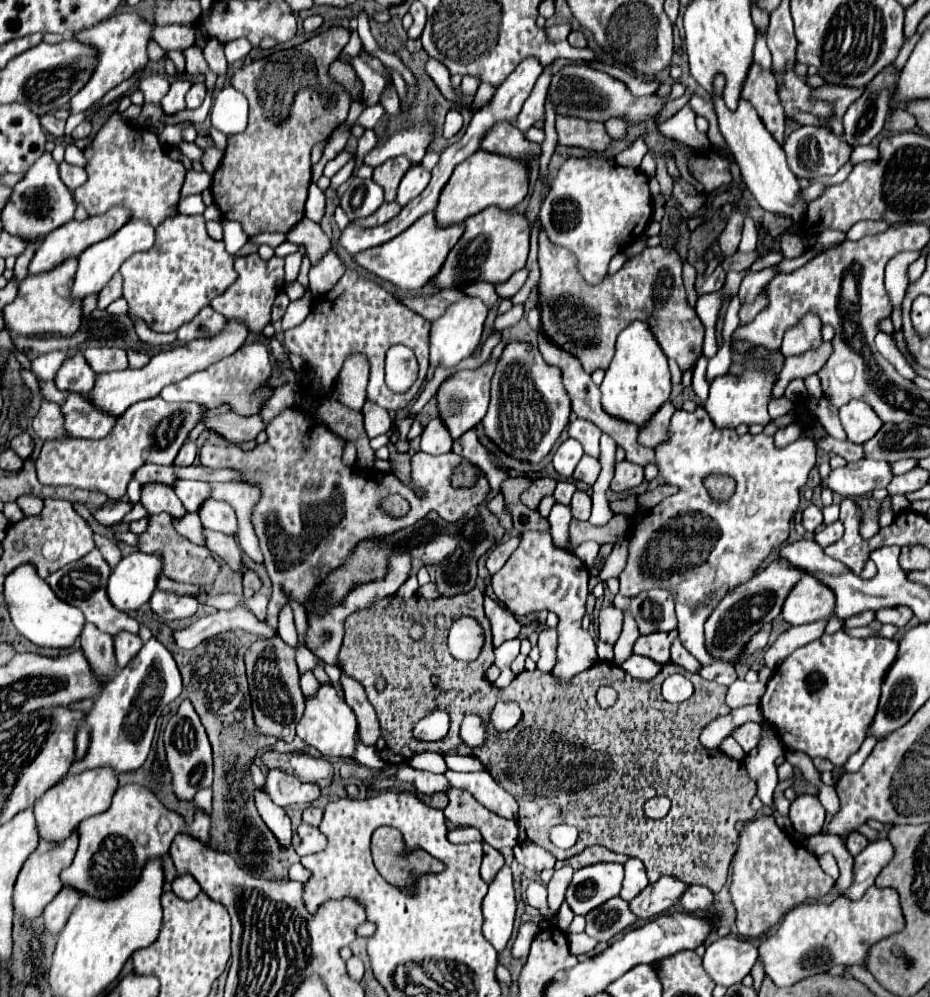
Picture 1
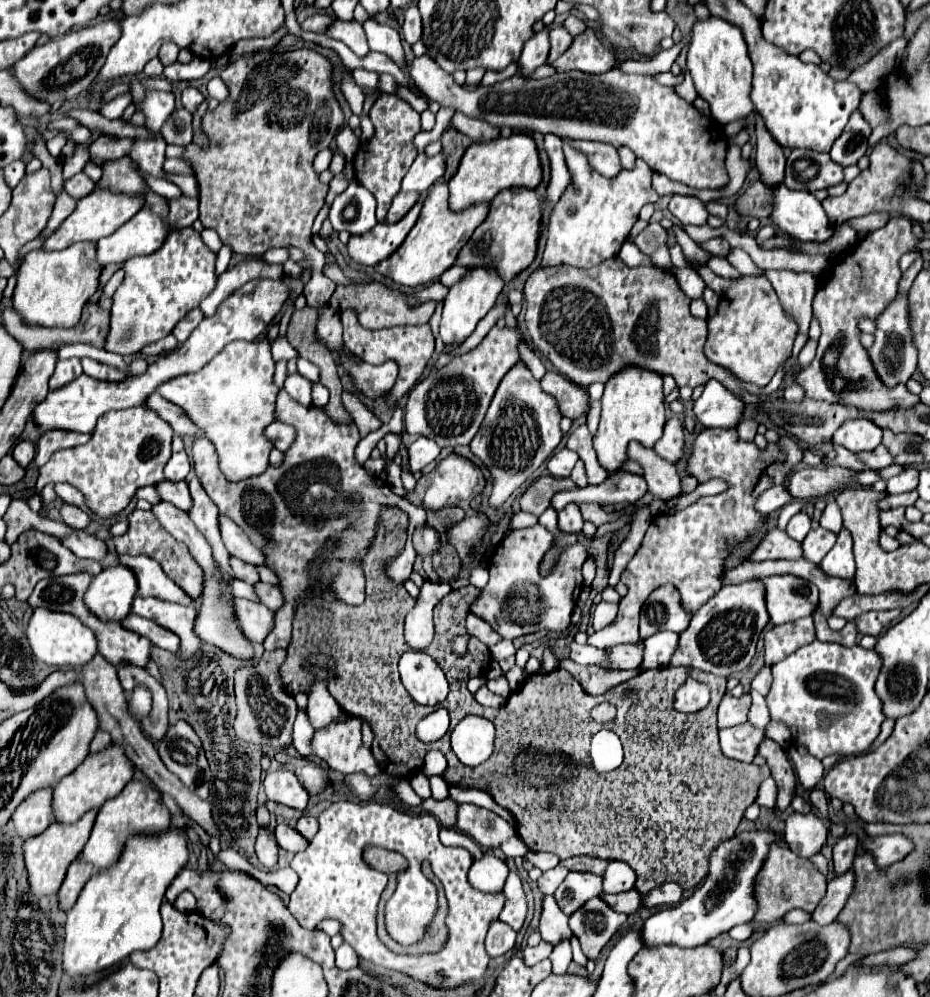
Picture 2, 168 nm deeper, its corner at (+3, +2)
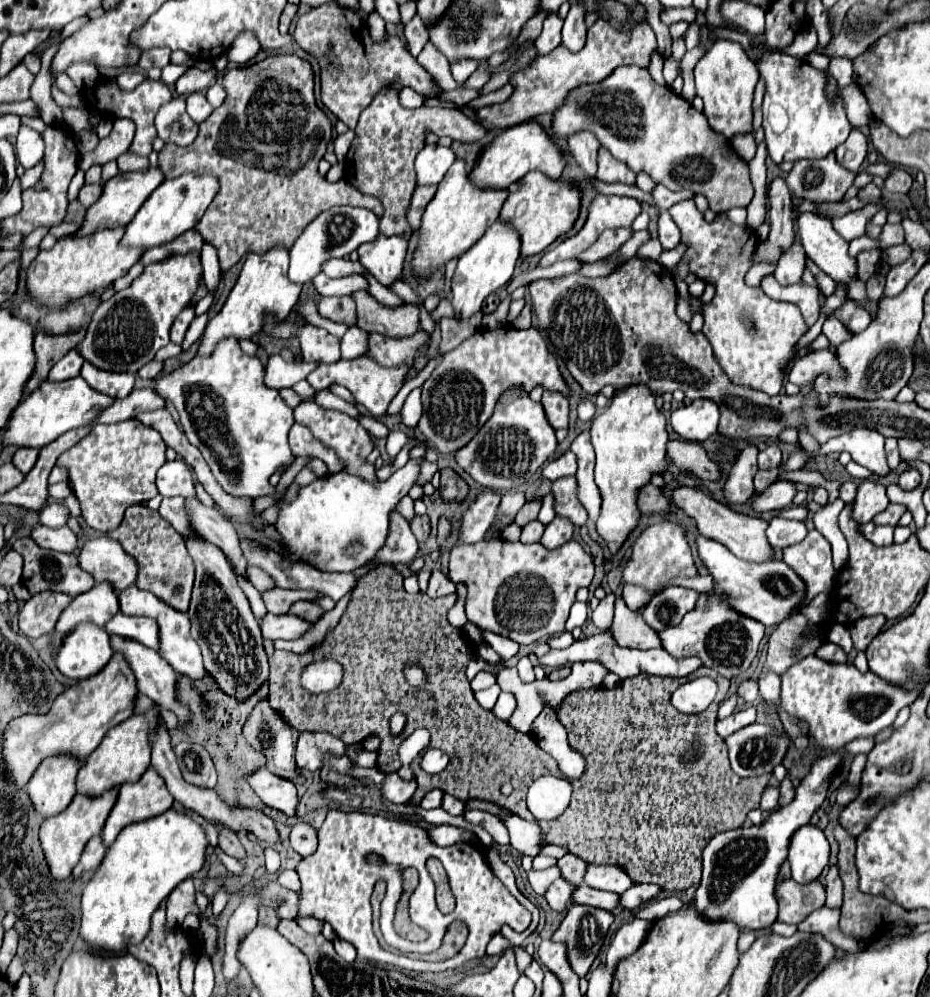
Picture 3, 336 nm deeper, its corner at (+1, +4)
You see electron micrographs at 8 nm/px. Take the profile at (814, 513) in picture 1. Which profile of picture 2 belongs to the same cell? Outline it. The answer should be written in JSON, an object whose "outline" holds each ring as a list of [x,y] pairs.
{"outline":[[[796,513],[786,527],[788,537],[792,537],[794,541],[804,541],[808,531],[810,531],[810,517],[806,513]]]}

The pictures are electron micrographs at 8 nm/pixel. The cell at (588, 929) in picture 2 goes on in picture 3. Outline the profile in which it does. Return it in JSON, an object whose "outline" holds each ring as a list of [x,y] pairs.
{"outline":[[[572,903],[568,915],[552,935],[554,941],[568,943],[570,965],[580,977],[584,977],[592,967],[612,921],[614,915],[610,911]]]}

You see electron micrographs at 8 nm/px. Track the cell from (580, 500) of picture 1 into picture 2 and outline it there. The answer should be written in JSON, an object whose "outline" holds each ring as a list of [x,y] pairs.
{"outline":[[[570,503],[570,505],[566,505],[560,513],[558,513],[558,529],[562,531],[562,533],[580,533],[582,531],[582,525],[584,525],[584,521],[582,521],[582,515],[580,515],[580,507],[578,505],[574,505],[574,503]]]}

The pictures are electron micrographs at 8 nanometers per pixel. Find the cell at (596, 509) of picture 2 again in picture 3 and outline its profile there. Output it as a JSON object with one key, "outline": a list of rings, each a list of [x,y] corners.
{"outline":[[[564,477],[558,479],[552,485],[552,493],[556,495],[556,513],[568,517],[576,527],[582,527],[588,521],[588,511],[584,509],[584,505],[578,499],[578,485],[576,485],[576,477]]]}

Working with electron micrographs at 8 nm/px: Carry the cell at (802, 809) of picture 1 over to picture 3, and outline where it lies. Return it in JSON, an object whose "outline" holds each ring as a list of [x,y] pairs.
{"outline":[[[816,825],[800,827],[788,845],[788,861],[792,867],[792,879],[808,883],[818,879],[822,869],[828,865],[830,843],[824,831]]]}

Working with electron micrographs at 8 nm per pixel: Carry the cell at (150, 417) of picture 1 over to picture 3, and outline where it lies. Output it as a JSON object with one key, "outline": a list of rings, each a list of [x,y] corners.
{"outline":[[[126,419],[120,423],[98,423],[78,445],[62,453],[56,465],[68,471],[74,495],[82,505],[82,519],[98,531],[114,531],[130,505],[146,503],[158,495],[156,473],[166,463],[166,443],[156,429]]]}

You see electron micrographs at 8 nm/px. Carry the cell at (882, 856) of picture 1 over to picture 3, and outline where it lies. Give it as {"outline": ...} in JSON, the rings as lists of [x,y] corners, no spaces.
{"outline":[[[820,907],[816,909],[812,915],[808,915],[800,925],[798,929],[800,931],[808,931],[808,933],[824,933],[824,937],[828,937],[828,941],[832,941],[836,947],[848,951],[848,953],[856,953],[860,949],[864,949],[864,943],[862,941],[856,941],[856,939],[850,939],[850,937],[844,937],[838,929],[838,919],[840,919],[840,909],[832,909],[832,907]]]}

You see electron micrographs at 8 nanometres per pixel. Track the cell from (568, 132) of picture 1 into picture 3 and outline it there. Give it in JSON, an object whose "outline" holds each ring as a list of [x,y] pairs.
{"outline":[[[600,147],[598,151],[598,173],[596,177],[600,181],[606,183],[626,183],[626,185],[634,185],[636,181],[636,173],[632,169],[628,169],[628,165],[624,165],[622,161],[616,161],[608,149]]]}

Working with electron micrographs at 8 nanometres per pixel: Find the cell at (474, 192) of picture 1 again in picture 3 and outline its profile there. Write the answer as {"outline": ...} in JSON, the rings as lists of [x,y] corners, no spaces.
{"outline":[[[524,121],[502,131],[488,147],[484,147],[474,169],[470,171],[470,181],[478,189],[506,189],[530,171],[540,171],[550,179],[558,179],[562,175],[562,169],[564,157],[560,149],[550,141],[550,137],[536,121]]]}

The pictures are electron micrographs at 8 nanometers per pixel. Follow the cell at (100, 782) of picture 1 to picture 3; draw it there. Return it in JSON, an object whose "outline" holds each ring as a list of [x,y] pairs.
{"outline":[[[156,713],[146,715],[132,715],[130,719],[122,721],[114,729],[108,731],[108,737],[92,751],[88,761],[78,771],[76,777],[76,793],[82,793],[86,797],[100,797],[108,789],[116,789],[122,783],[134,783],[142,777],[142,773],[150,765],[150,745],[148,745],[148,733],[156,721]]]}

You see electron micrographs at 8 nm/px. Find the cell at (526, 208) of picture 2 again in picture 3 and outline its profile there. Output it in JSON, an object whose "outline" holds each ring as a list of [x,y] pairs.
{"outline":[[[538,171],[528,173],[508,189],[508,199],[502,207],[500,221],[512,225],[522,241],[520,255],[530,257],[542,253],[558,235],[564,235],[576,221],[580,209],[580,193],[564,181],[554,181]]]}

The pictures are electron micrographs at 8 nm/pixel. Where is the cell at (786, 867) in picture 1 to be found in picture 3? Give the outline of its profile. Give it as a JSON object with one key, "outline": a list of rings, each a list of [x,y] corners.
{"outline":[[[788,877],[776,885],[776,899],[780,905],[778,921],[800,923],[814,909],[824,905],[826,889],[818,879],[802,885],[802,883],[796,883],[792,877]]]}

